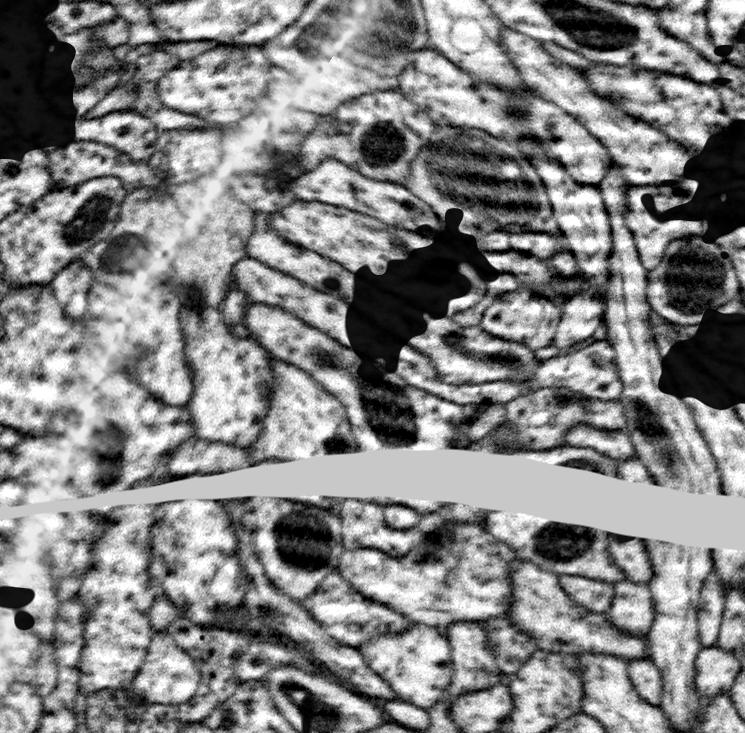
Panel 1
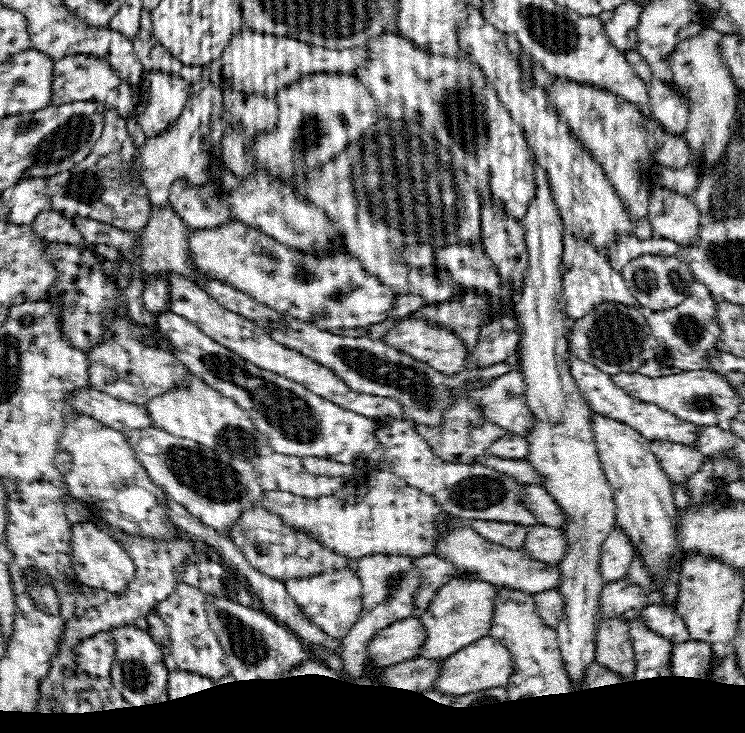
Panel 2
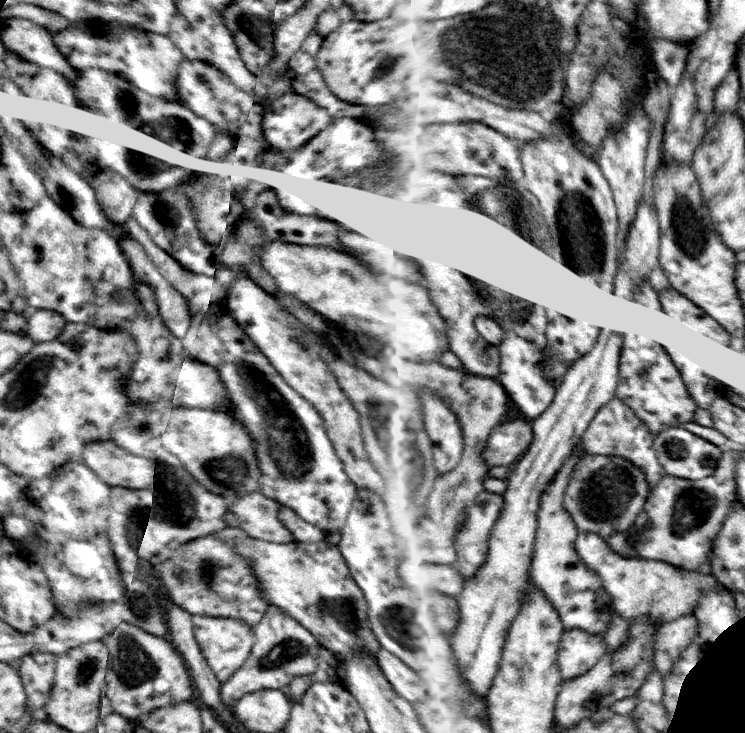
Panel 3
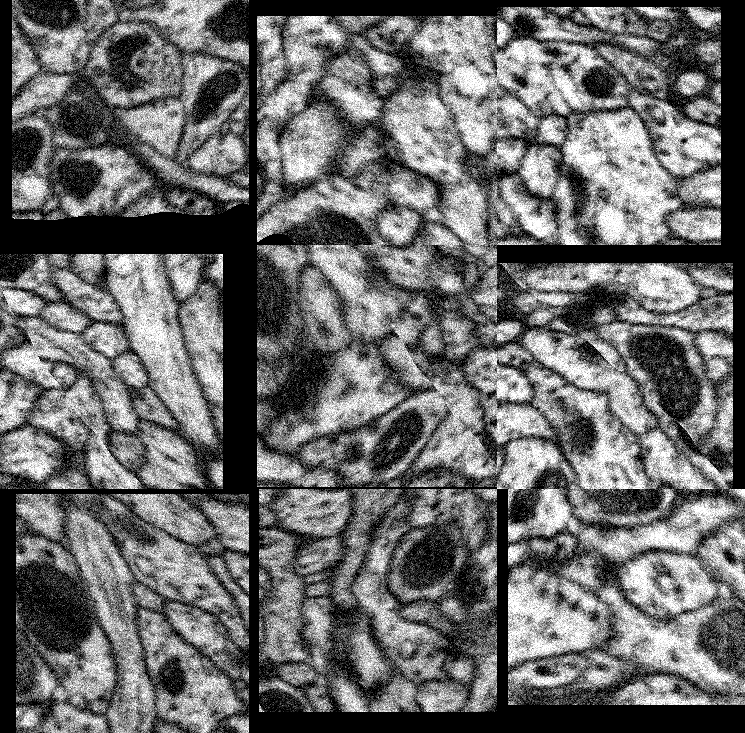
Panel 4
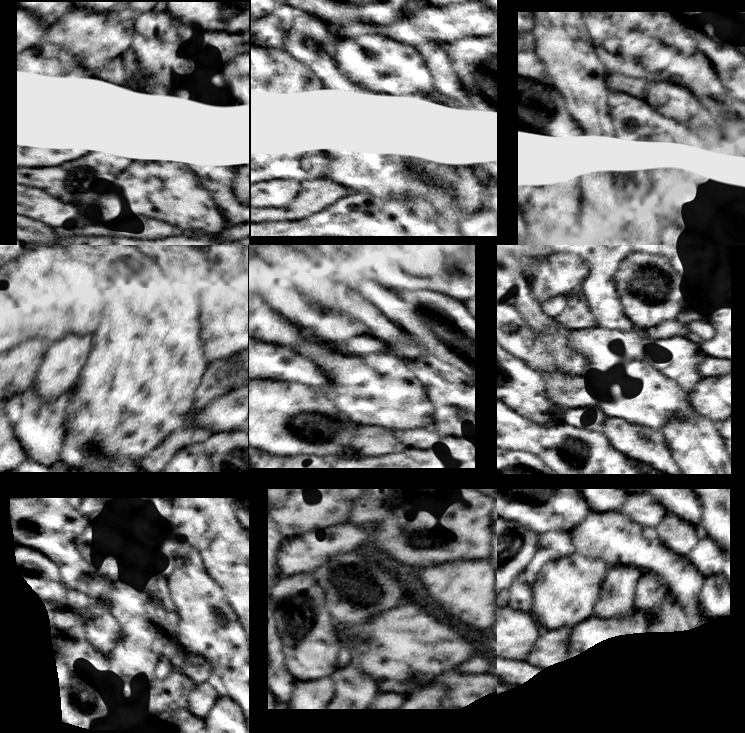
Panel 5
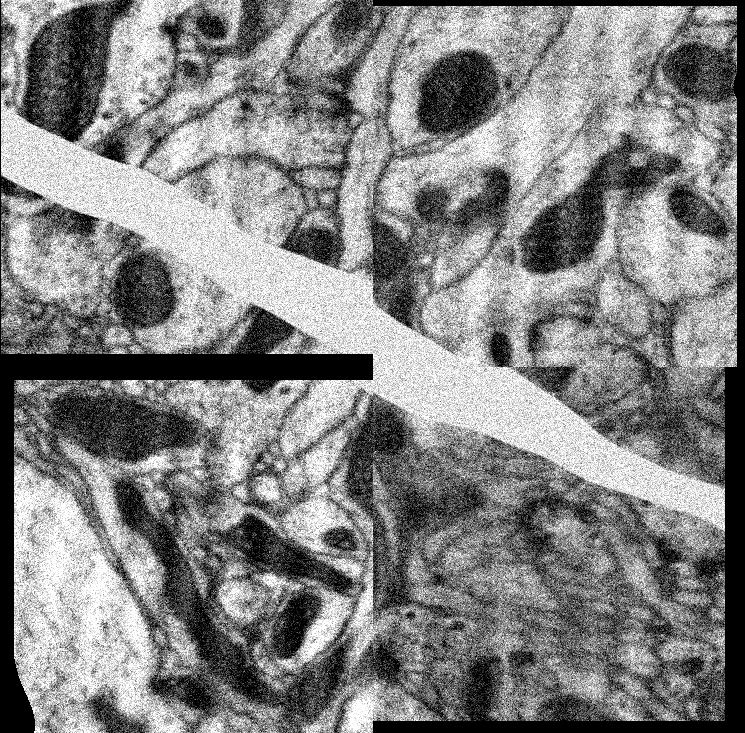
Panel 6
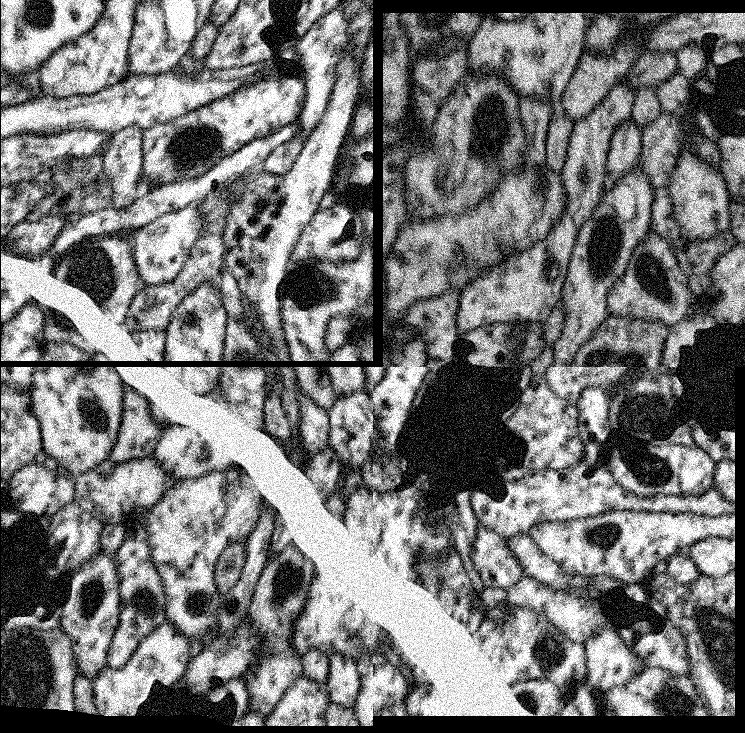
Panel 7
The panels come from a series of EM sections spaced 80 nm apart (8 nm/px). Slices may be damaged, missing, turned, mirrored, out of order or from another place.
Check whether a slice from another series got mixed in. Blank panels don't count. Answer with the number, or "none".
6

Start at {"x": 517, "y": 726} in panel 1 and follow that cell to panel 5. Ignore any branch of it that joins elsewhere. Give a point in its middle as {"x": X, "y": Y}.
{"x": 567, "y": 591}

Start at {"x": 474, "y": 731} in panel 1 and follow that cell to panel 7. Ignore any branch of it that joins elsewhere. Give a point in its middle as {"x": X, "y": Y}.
{"x": 735, "y": 277}

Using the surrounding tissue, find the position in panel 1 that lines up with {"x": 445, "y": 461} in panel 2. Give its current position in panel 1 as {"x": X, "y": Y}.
{"x": 544, "y": 443}

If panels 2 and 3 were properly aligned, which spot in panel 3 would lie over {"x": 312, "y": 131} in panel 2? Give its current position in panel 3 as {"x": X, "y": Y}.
{"x": 447, "y": 160}

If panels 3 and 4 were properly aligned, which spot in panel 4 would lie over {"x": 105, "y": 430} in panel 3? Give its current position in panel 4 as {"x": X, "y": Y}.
{"x": 663, "y": 199}

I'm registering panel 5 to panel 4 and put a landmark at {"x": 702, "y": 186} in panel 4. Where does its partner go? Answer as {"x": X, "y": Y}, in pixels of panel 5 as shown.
{"x": 225, "y": 368}

